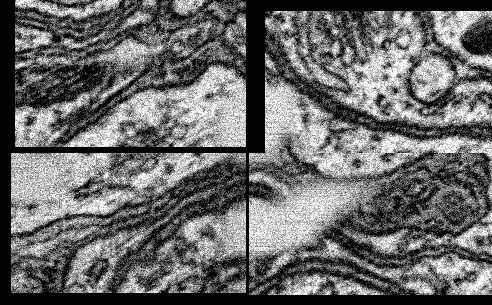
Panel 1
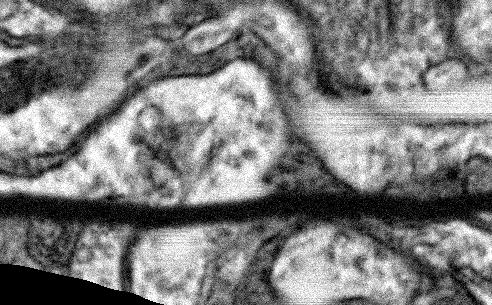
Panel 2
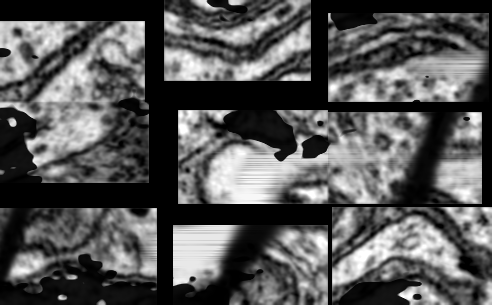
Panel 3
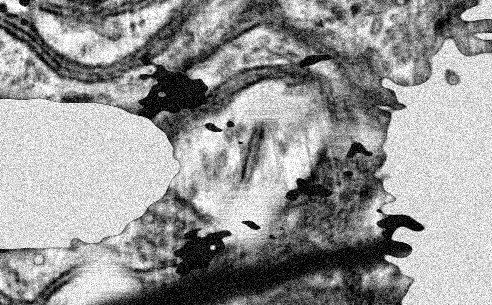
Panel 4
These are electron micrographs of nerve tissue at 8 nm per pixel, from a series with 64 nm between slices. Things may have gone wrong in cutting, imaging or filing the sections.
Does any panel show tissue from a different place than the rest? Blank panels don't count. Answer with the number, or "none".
none

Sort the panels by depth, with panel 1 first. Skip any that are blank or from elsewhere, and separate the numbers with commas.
1, 2, 3, 4

